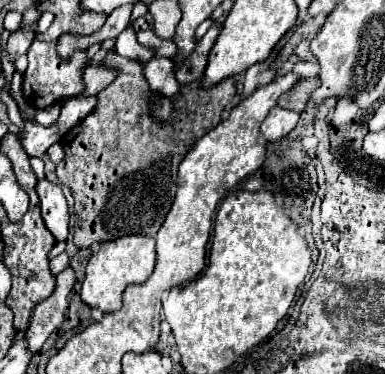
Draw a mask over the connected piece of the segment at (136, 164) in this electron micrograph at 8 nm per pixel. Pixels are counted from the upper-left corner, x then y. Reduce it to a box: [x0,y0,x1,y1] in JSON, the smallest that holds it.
[57,48,237,248]

